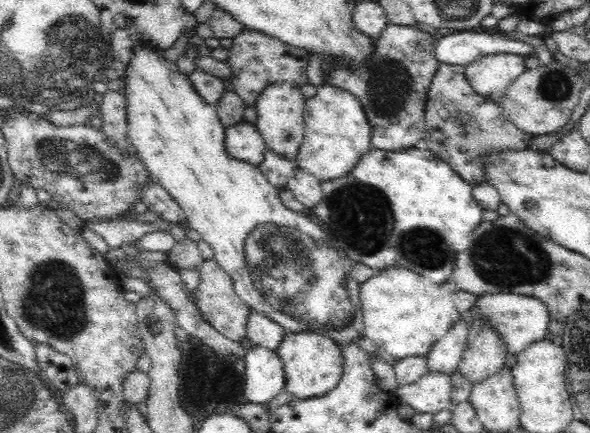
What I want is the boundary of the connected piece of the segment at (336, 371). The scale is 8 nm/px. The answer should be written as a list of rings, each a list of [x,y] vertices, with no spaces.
[[[318,331],[286,332],[276,353],[283,361],[285,387],[297,398],[306,399],[324,395],[328,391],[332,391],[343,376],[343,348],[334,339],[330,339]]]

